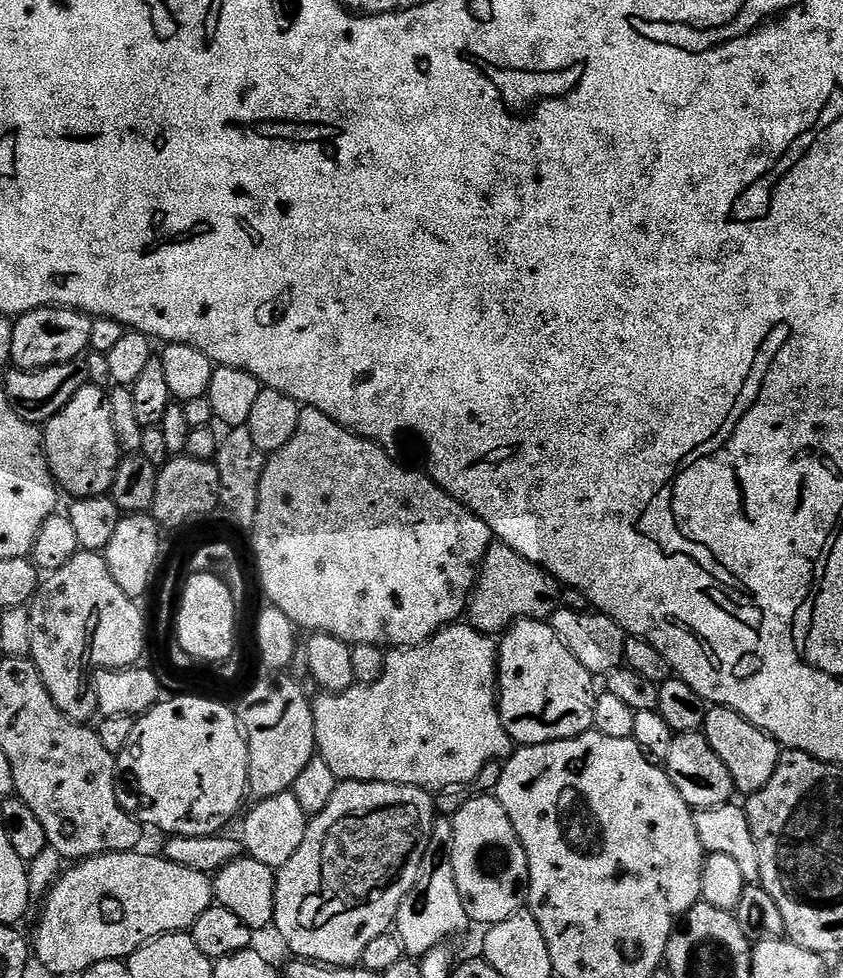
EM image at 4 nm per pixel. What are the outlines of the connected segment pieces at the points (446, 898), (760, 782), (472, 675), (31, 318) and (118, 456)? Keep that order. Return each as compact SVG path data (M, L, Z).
M448 818L432 821L430 842L422 858L422 866L410 894L402 902L396 915L394 931L404 943L404 951L409 957L423 958L430 950L445 943L451 932L460 932L470 924L458 886L454 882L454 866L450 849L452 847L452 822Z
M709 707L702 731L710 742L714 754L718 754L726 770L730 770L730 778L737 793L751 794L762 790L762 786L766 786L766 782L774 778L774 770L780 761L781 745L758 726L742 718L742 714L729 708Z
M457 622L448 625L431 636L426 642L415 648L392 648L385 655L382 674L369 684L353 684L345 692L330 692L315 697L312 713L314 714L314 738L316 750L327 766L336 775L337 781L361 780L362 782L386 782L387 784L409 784L415 788L425 790L439 790L441 788L459 789L459 784L471 785L482 774L482 766L491 760L500 760L513 751L514 742L506 734L500 721L500 705L498 703L498 685L496 682L496 658L498 644L491 636L486 636L467 622Z
M49 306L35 308L15 317L10 338L10 360L17 369L33 372L81 359L89 351L90 326L93 317L78 308Z
M89 382L85 388L78 390L54 418L50 418L42 428L44 441L44 457L48 459L48 468L52 472L52 479L61 489L69 492L69 497L83 498L86 496L103 496L111 493L116 468L122 459L122 449L118 438L114 434L114 418L110 418L110 402L108 392L99 388L97 384Z

